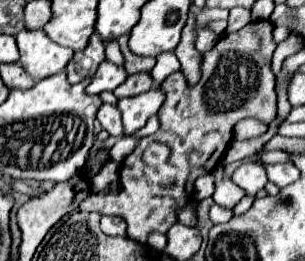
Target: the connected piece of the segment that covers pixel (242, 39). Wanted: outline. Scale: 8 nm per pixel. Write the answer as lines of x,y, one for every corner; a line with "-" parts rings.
269,20
261,22
249,22
253,26
243,26
239,32
223,36
209,52
201,54
201,78
195,86
189,86
183,72
171,74
167,80
163,80
161,90
165,94
165,102
159,110
159,130
153,136
141,138
137,148
123,160
121,164
121,190
119,194
91,194
79,204
81,212
99,212
99,214
111,214
119,216
127,222
127,236
135,242
147,244
147,238
151,232
165,234
171,224
177,222
179,210
183,210
189,202
189,176
185,174
185,164
191,160
191,198
193,198
193,182
213,172
215,166
221,162
221,156
225,154
227,146
231,144
233,126
243,118
257,118
265,124
271,124
277,116
277,92
275,92
275,74
271,70
271,58
275,52
273,42
273,24

